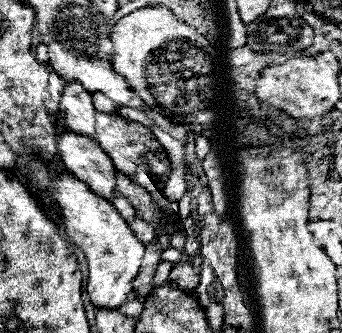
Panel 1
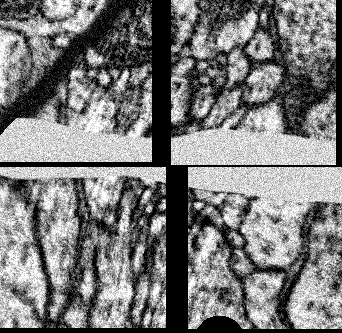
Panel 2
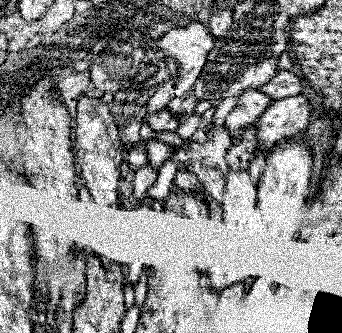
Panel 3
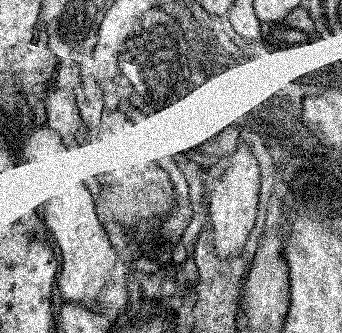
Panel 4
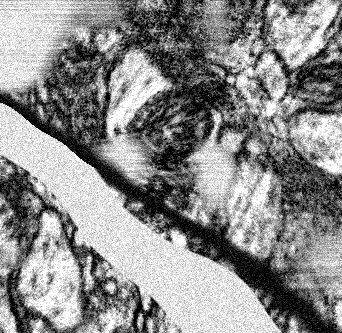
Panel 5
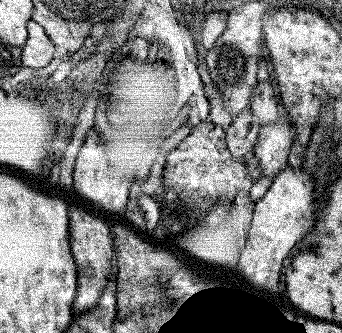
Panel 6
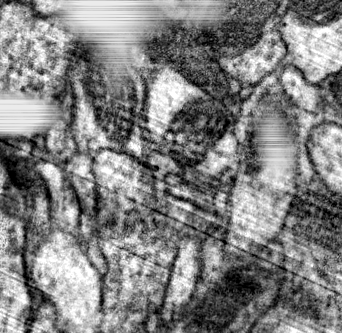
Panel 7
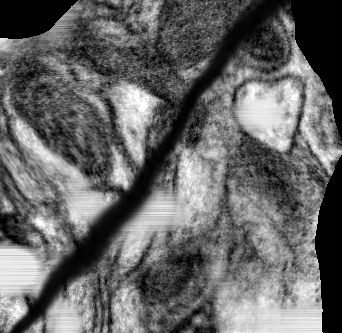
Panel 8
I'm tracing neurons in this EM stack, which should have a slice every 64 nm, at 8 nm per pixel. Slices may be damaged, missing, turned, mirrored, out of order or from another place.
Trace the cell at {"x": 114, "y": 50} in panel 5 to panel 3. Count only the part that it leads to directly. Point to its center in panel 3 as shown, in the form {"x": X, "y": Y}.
{"x": 220, "y": 21}

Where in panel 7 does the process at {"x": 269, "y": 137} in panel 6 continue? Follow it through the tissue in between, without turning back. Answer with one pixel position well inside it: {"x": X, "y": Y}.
{"x": 65, "y": 213}

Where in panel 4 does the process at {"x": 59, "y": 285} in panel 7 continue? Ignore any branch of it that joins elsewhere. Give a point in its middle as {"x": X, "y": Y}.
{"x": 68, "y": 209}

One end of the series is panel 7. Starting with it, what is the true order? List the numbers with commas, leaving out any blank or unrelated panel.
7, 8, 5, 3, 2, 1, 4, 6

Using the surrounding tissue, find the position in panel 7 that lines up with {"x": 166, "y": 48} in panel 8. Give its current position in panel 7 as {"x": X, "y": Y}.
{"x": 211, "y": 29}

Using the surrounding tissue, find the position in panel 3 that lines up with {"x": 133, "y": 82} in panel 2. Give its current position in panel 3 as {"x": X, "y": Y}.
{"x": 139, "y": 103}

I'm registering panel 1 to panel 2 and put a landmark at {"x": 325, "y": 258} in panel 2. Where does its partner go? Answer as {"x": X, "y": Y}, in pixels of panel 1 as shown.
{"x": 63, "y": 300}

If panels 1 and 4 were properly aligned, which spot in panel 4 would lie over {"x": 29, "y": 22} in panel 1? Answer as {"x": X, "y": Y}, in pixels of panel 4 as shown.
{"x": 32, "y": 19}

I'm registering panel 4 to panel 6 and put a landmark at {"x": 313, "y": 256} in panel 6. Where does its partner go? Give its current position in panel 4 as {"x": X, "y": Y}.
{"x": 32, "y": 247}

